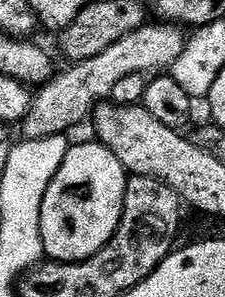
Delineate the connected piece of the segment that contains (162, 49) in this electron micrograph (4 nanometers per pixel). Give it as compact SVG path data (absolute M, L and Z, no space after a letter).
M148 23L133 31L133 35L125 35L125 39L113 43L113 47L101 51L101 55L68 64L64 73L56 72L50 81L34 90L31 105L21 120L22 136L29 140L41 140L70 134L71 129L77 128L86 117L88 120L96 105L110 98L119 80L138 73L151 75L170 67L181 55L188 38L188 34L178 25Z

